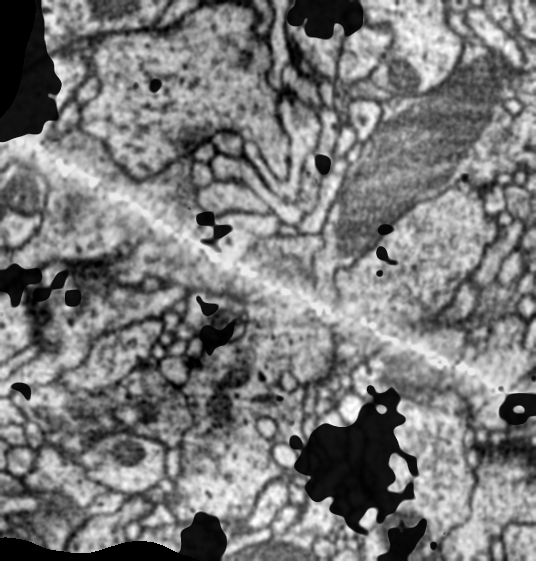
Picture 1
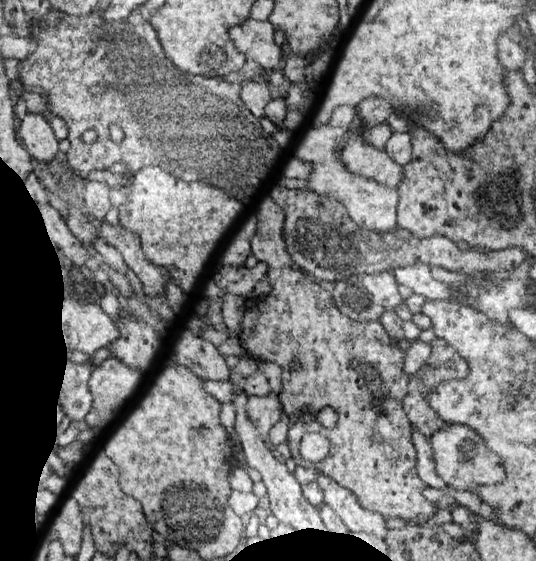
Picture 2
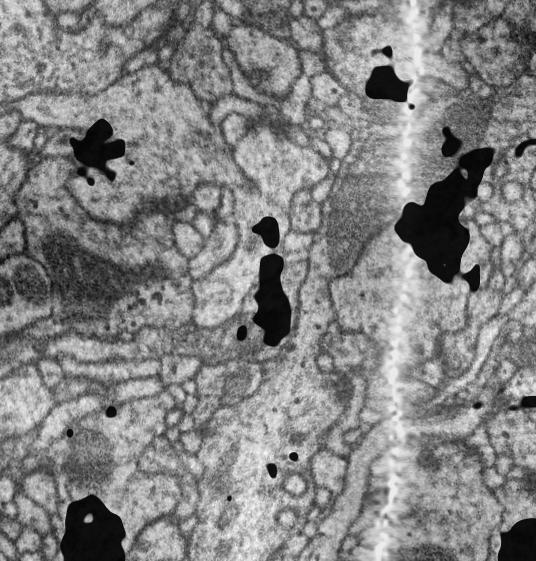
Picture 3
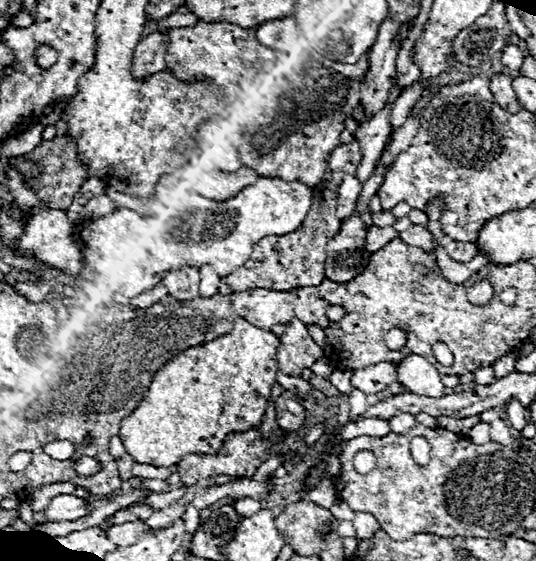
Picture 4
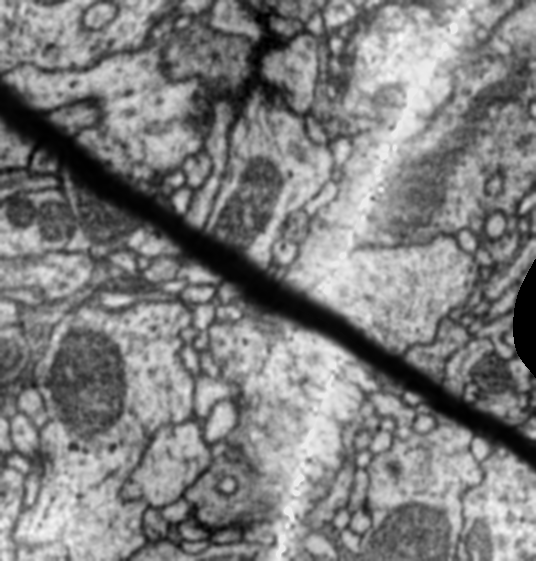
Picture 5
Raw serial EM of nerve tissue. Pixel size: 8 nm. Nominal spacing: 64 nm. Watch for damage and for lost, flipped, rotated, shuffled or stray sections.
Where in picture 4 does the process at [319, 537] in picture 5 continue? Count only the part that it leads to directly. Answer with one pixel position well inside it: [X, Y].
[516, 412]

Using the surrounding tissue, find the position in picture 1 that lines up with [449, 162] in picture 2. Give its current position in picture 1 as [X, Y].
[152, 181]

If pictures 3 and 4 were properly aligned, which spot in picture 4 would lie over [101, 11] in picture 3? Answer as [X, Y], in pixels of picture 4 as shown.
[12, 43]

